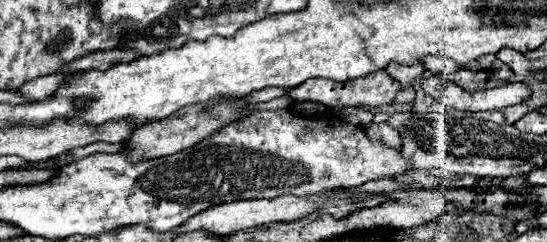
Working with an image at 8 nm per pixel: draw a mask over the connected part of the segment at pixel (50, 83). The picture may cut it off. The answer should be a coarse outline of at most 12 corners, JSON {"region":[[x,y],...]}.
{"region":[[49,74],[19,88],[33,100],[45,100],[57,92],[57,84],[71,76]]}

